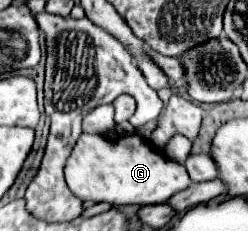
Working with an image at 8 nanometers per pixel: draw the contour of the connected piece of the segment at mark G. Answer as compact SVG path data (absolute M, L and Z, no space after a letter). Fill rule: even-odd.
M82 134L64 166L64 178L74 196L92 202L122 204L160 204L192 184L186 168L156 152L156 148L138 134L120 136L116 142L100 134Z

